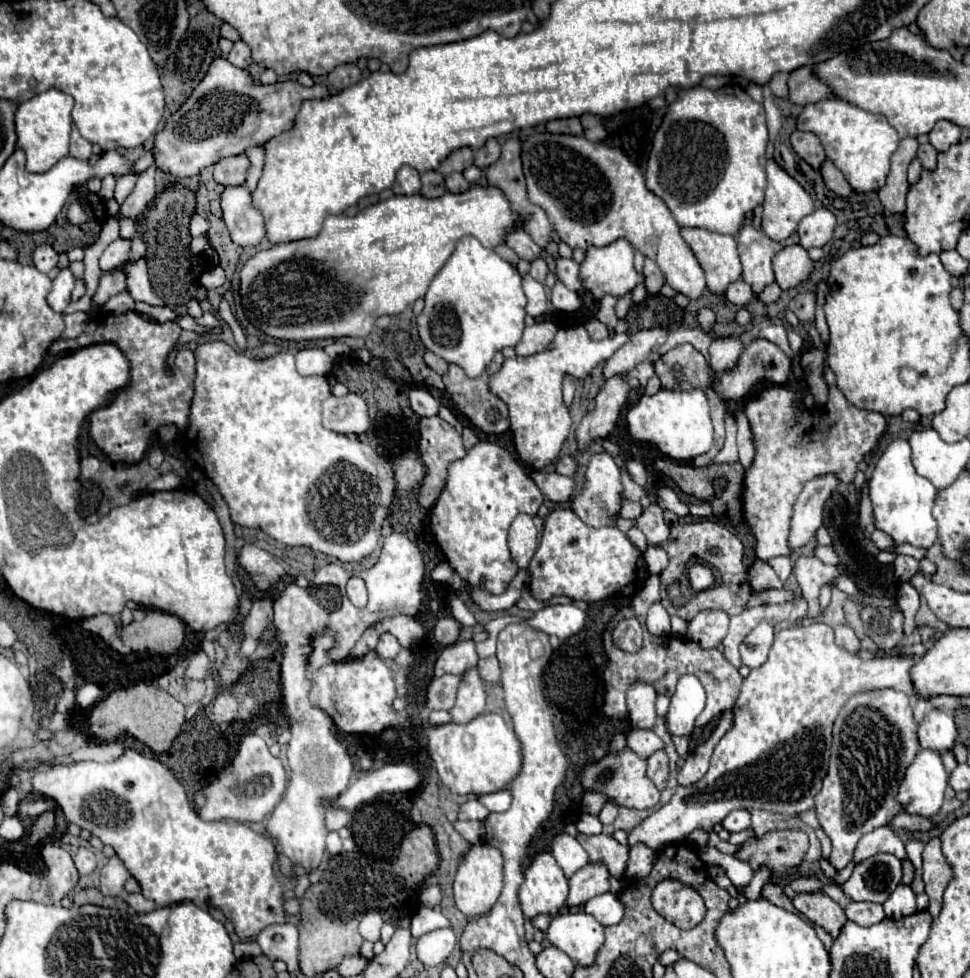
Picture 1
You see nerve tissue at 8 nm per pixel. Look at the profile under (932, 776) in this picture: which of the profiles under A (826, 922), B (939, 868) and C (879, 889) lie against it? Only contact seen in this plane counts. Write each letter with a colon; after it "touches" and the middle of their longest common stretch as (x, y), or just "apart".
A: apart
B: apart
C: apart

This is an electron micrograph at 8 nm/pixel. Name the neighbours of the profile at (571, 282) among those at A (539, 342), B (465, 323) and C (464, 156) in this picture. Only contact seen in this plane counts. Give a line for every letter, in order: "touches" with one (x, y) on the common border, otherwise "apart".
A: apart
B: apart
C: apart

